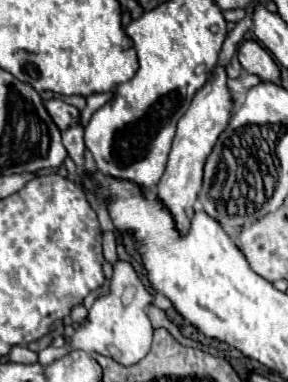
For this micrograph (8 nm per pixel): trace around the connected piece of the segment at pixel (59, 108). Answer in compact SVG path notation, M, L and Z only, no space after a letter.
M49 99L49 101L45 101L45 107L61 131L65 131L73 125L79 125L79 121L81 121L81 111L73 105L67 105L61 99Z

